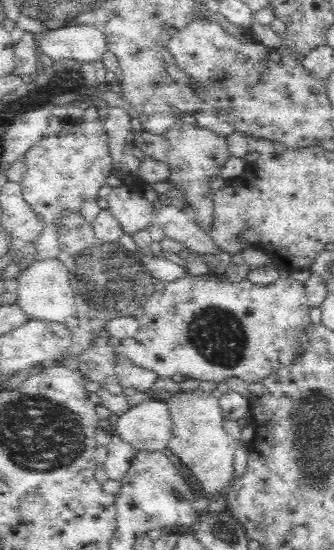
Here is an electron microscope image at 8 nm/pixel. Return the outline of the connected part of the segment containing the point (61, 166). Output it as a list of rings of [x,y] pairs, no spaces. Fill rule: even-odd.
[[[90,106],[82,115],[80,126],[72,122],[70,129],[60,127],[57,133],[46,133],[44,137],[25,153],[27,170],[21,179],[24,199],[39,213],[42,221],[61,225],[64,209],[81,209],[83,203],[97,194],[104,180],[114,173],[112,156],[108,146],[105,126],[98,122],[97,107]]]

